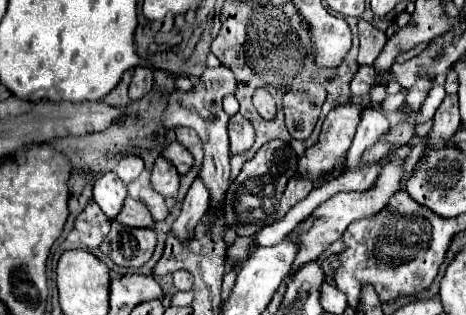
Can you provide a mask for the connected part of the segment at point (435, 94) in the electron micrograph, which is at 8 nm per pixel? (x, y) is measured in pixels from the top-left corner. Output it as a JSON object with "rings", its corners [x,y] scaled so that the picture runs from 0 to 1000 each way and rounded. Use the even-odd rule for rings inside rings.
{"rings":[[[931,273],[931,279],[923,286],[918,311],[910,317],[910,330],[906,330],[901,356],[893,356],[893,362],[888,362],[888,381],[893,381],[893,394],[914,394],[918,381],[927,381],[931,356],[936,356],[936,343],[948,330],[953,305],[957,305],[957,286],[953,286],[953,273]]]}

